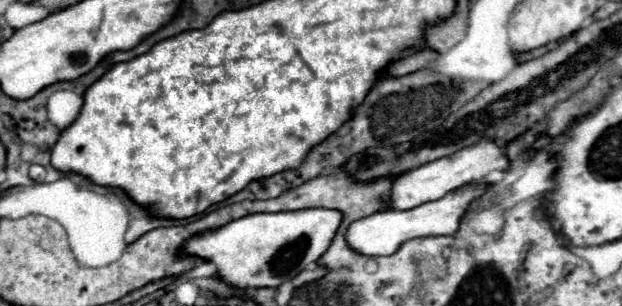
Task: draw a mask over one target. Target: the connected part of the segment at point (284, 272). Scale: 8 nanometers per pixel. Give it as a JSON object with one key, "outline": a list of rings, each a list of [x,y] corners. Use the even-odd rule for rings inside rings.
{"outline":[[[302,209],[302,211],[282,211],[282,213],[254,213],[244,219],[236,219],[218,227],[216,231],[204,231],[204,235],[194,235],[184,243],[184,255],[196,255],[216,267],[214,277],[222,279],[230,287],[280,287],[284,281],[294,279],[310,263],[318,261],[320,255],[330,247],[330,241],[340,225],[342,215],[332,209]]]}

